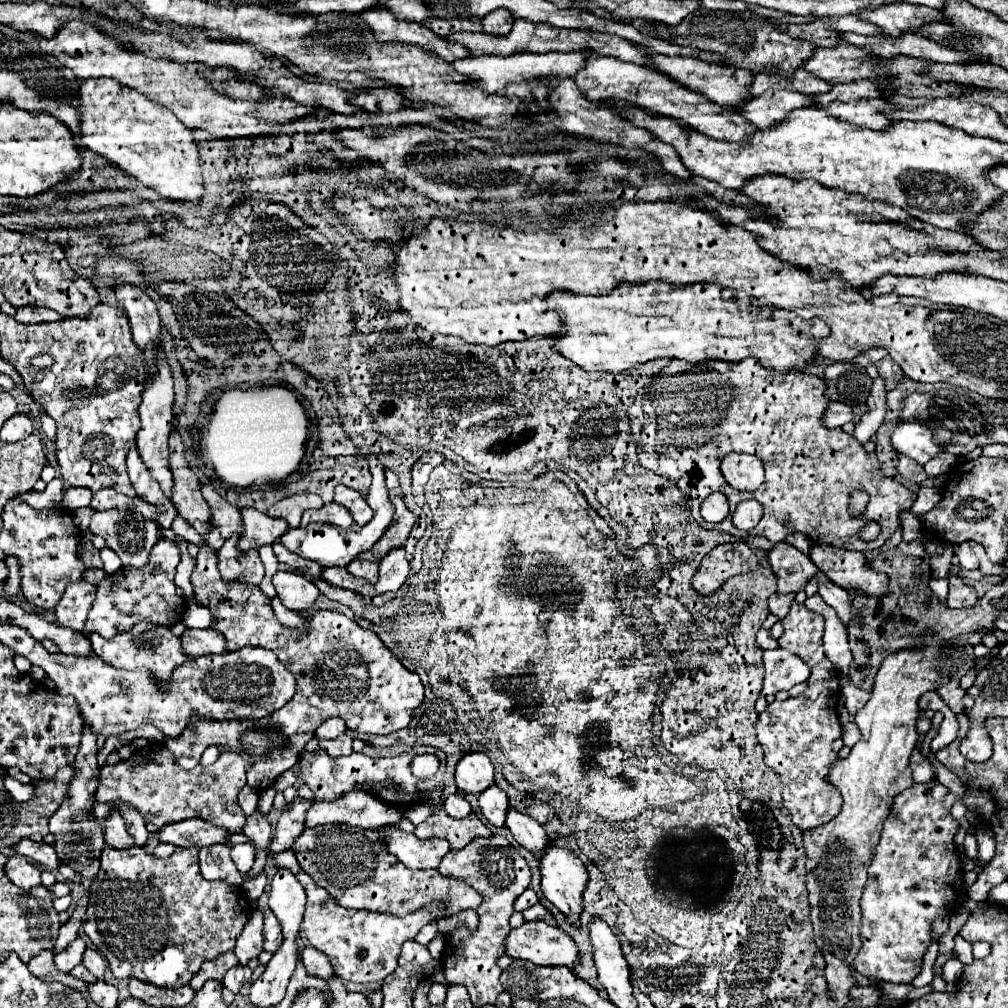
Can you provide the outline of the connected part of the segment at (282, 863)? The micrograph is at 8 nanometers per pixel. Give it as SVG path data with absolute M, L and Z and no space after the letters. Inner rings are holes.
M292 849L274 853L274 863L276 863L276 867L286 867L286 869L290 869L294 875L300 871L300 865L298 865L298 861L296 861Z

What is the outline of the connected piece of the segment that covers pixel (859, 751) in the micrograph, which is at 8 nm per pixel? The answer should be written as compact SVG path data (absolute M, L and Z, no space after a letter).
M926 637L918 647L902 649L882 661L876 673L872 697L854 717L862 737L846 759L838 759L830 767L830 783L840 789L844 799L842 811L832 821L804 831L808 871L806 889L812 909L810 917L814 925L814 939L826 959L832 999L836 999L840 1007L850 1007L848 991L856 983L852 977L852 959L862 945L860 897L866 883L866 871L880 839L882 823L890 813L892 799L914 785L908 759L918 739L918 699L922 693L934 691L948 679L956 677L956 673L966 675L974 659L976 655L972 645L964 637L946 643L934 643Z

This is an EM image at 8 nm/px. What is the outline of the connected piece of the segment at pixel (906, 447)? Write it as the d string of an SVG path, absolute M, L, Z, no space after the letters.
M896 423L890 443L896 451L912 457L920 465L930 461L942 449L942 445L932 439L932 431L922 423Z

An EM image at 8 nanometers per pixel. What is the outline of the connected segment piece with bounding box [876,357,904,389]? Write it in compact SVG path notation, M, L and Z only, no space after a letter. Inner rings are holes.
M890 357L880 359L880 361L876 363L876 367L878 367L878 373L880 373L880 375L884 377L884 381L886 381L886 389L892 389L892 387L904 377L902 369L898 367L898 363L894 363L894 359L890 359Z

